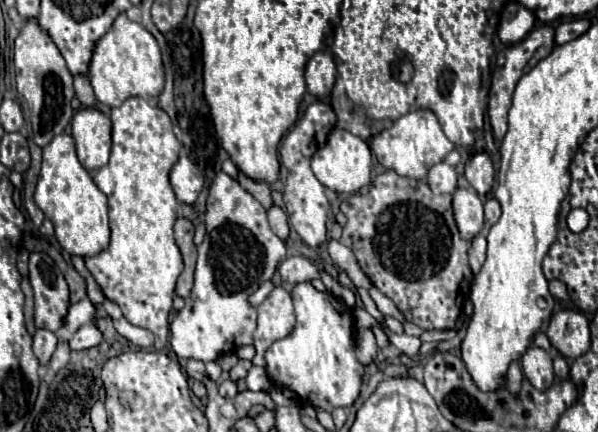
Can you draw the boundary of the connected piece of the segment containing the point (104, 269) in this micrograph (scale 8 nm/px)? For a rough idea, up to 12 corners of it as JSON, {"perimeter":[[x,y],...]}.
{"perimeter":[[141,97],[111,109],[93,175],[111,241],[85,257],[161,351],[183,255],[179,141]]}

